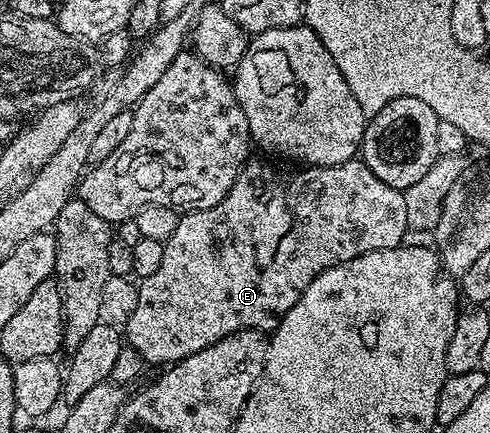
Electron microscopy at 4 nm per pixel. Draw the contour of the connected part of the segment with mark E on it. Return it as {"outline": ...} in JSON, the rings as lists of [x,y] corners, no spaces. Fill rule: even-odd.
{"outline":[[[352,160],[333,164],[332,166],[307,166],[295,168],[299,170],[282,170],[279,166],[270,166],[267,162],[248,161],[243,171],[237,176],[233,188],[213,208],[204,210],[191,210],[180,217],[177,224],[177,232],[169,236],[164,245],[165,257],[161,260],[161,268],[153,272],[153,276],[142,279],[138,283],[139,295],[137,296],[137,309],[127,321],[125,327],[126,341],[148,363],[163,362],[162,364],[174,364],[182,358],[193,356],[193,352],[201,352],[201,348],[209,348],[217,344],[225,336],[235,334],[238,330],[261,330],[273,332],[279,326],[279,321],[301,300],[305,288],[321,276],[329,268],[333,268],[338,262],[348,262],[362,254],[377,252],[385,248],[397,248],[404,245],[406,234],[409,234],[407,220],[406,196],[404,191],[391,188],[385,184],[362,160]]]}

